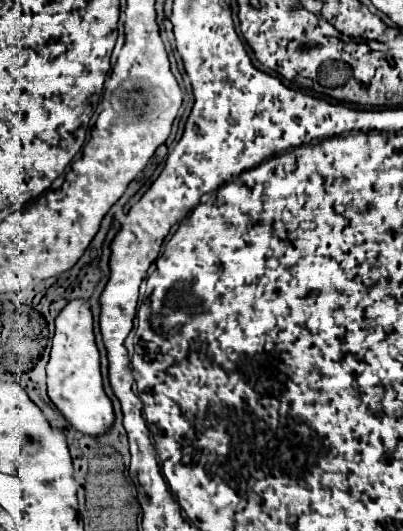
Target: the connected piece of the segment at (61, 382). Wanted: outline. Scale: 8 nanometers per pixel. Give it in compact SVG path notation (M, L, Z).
M69 302L55 318L55 336L51 348L51 360L47 364L47 394L61 416L81 434L99 438L113 428L115 414L111 400L107 398L99 370L99 350L95 346L93 316L85 302Z

